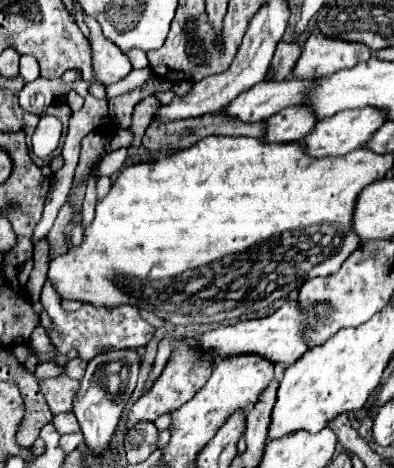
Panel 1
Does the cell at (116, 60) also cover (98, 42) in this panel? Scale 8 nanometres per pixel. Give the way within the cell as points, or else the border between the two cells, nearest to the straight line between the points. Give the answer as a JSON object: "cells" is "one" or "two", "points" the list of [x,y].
{"cells":"one","points":[[114,54]]}

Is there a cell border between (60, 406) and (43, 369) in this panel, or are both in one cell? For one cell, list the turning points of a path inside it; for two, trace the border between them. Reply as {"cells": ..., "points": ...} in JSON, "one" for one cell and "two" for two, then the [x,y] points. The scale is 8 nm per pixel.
{"cells":"two","points":[[39,380],[56,378],[60,375],[65,374]]}

